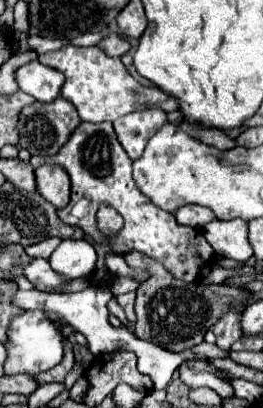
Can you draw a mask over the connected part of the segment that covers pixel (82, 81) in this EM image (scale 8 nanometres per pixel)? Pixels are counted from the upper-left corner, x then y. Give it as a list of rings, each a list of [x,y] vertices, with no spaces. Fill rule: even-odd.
[[[68,44],[60,50],[38,54],[38,60],[50,68],[60,70],[66,80],[62,86],[62,98],[72,102],[78,110],[80,120],[86,122],[114,122],[118,116],[130,114],[134,110],[146,110],[146,108],[162,108],[166,112],[180,110],[180,102],[158,90],[158,88],[146,88],[140,82],[136,82],[128,70],[124,68],[120,58],[110,58],[102,52],[98,46],[74,46]]]

